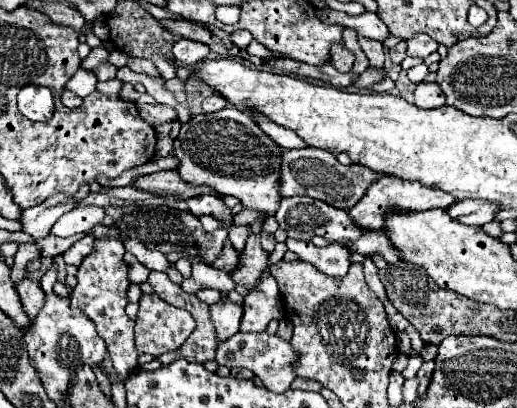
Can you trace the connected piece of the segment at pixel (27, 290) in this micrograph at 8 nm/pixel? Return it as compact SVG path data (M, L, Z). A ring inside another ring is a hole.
M24 278L24 280L16 286L16 290L18 290L18 294L20 294L24 312L28 314L30 320L34 320L34 316L38 316L38 312L42 310L44 298L46 298L44 290L40 288L40 282L30 280L30 278Z

